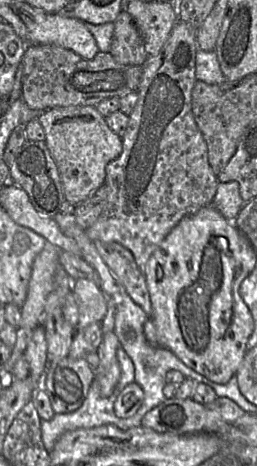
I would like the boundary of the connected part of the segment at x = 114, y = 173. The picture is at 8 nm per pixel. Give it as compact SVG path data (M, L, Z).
M177 20L159 53L148 56L137 90L138 101L129 115L128 126L122 137L122 152L105 168L105 205L95 223L85 229L85 234L92 242L115 242L128 249L141 271L144 271L154 250L185 216L212 204L219 184L208 161L206 141L192 112L198 50L196 28Z

